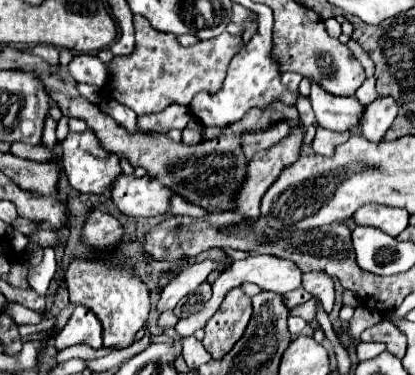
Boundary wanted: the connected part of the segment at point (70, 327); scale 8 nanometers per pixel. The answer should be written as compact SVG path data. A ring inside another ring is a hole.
M83 305L75 307L67 325L55 337L55 347L59 351L69 345L75 345L75 343L85 343L85 345L91 345L93 349L103 347L101 321L97 319L95 313L91 313L91 309L87 309Z

